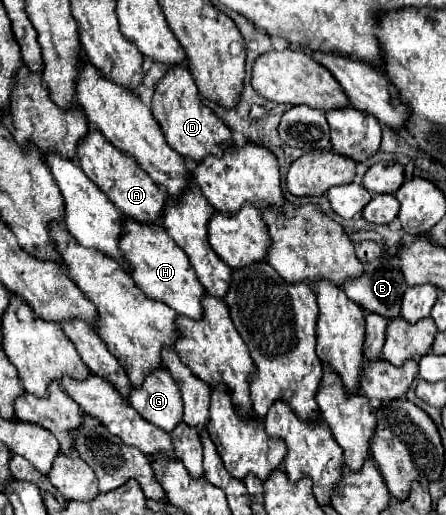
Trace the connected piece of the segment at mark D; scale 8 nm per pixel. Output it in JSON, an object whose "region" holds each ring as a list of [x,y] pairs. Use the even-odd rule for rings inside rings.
{"region":[[[175,64],[169,66],[165,76],[159,80],[159,84],[155,86],[153,92],[153,106],[151,112],[155,116],[155,120],[159,122],[167,144],[179,152],[181,156],[187,156],[193,162],[203,160],[207,154],[223,154],[223,148],[219,148],[219,144],[229,146],[233,144],[231,132],[229,128],[223,124],[223,120],[219,120],[203,102],[199,96],[199,90],[187,70],[185,64]]]}

